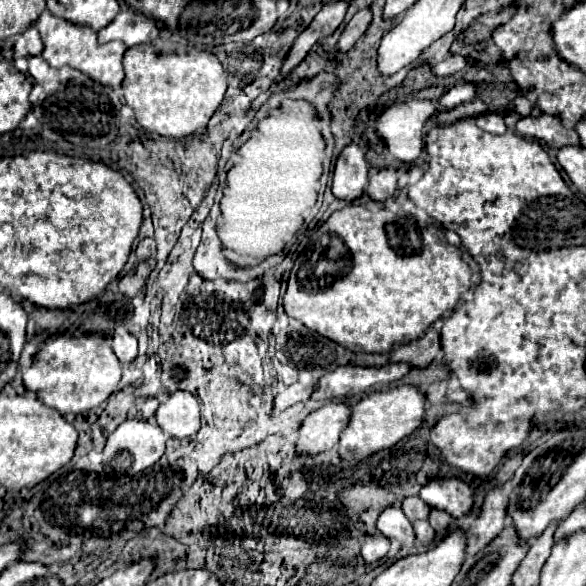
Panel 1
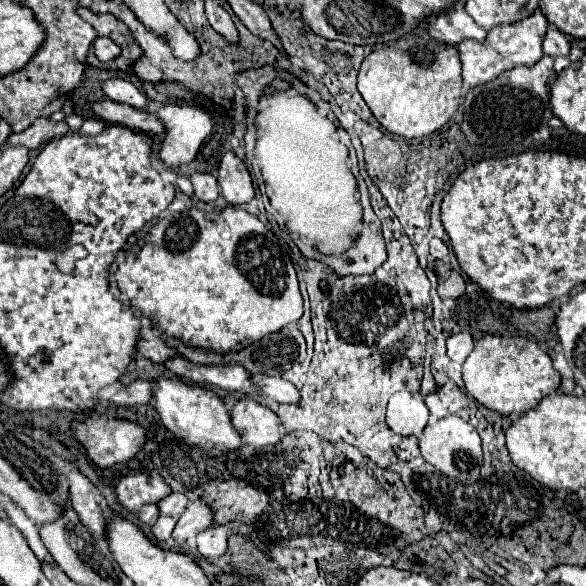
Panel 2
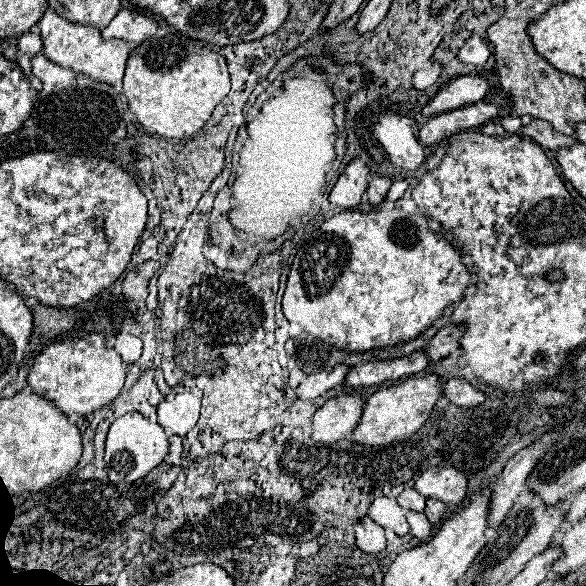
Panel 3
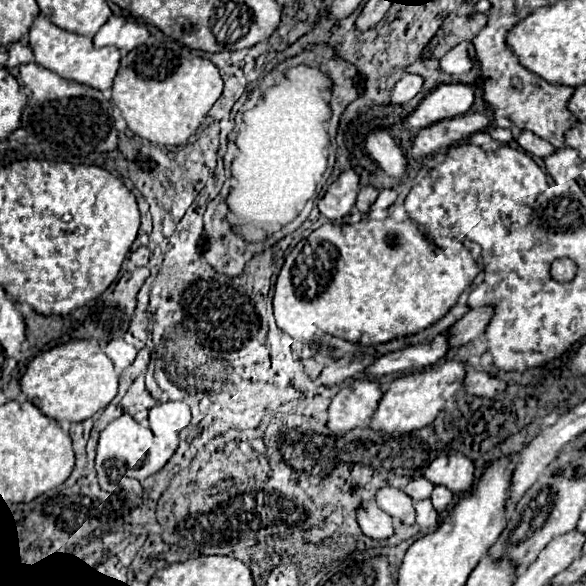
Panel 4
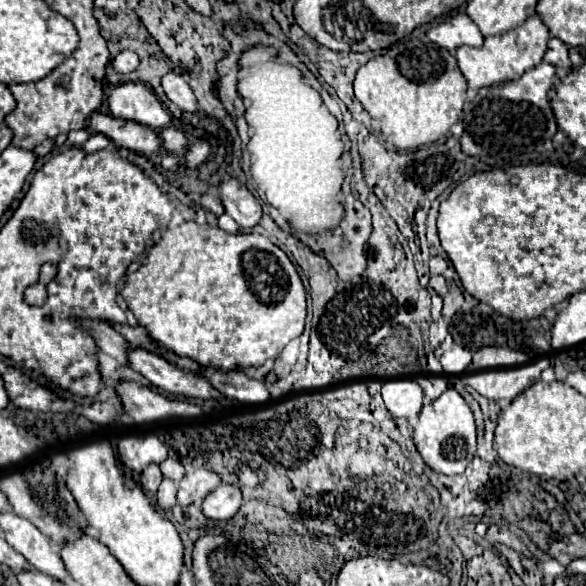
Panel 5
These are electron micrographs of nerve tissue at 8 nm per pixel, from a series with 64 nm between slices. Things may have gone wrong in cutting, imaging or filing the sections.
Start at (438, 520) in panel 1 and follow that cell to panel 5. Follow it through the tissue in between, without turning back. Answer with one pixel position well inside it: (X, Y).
(151, 477)

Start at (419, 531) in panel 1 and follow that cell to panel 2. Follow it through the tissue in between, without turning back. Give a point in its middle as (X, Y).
(164, 526)

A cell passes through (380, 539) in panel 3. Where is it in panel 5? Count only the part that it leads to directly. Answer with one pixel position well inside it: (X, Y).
(224, 503)

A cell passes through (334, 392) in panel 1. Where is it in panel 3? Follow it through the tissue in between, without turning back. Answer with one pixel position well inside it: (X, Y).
(369, 375)

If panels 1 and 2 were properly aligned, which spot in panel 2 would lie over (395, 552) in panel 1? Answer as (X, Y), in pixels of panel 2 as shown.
(190, 552)

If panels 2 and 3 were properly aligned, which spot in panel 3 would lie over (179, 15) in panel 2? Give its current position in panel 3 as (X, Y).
(406, 15)

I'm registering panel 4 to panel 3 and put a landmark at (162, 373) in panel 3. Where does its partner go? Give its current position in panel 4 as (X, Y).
(152, 381)

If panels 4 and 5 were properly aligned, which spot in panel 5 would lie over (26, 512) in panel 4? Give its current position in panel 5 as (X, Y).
(544, 484)

